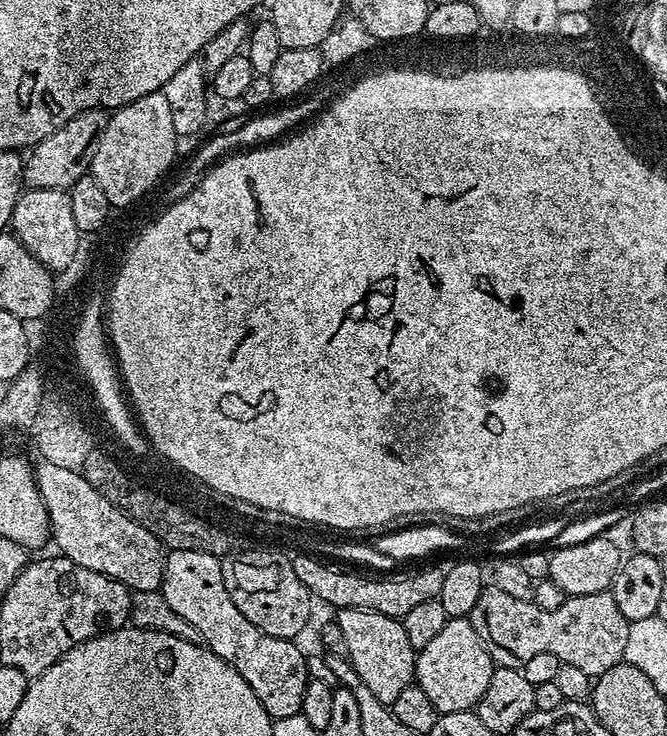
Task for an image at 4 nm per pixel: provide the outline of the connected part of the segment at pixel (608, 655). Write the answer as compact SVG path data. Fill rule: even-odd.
M485 587L482 594L478 594L478 603L474 606L470 619L474 634L482 638L482 646L486 646L493 661L501 668L520 668L537 654L554 654L554 658L558 658L561 664L575 666L577 670L583 670L593 678L606 674L606 670L623 661L630 623L622 610L618 610L618 602L614 602L611 591L570 596L565 598L562 606L558 606L558 610L542 610L531 599L519 601L513 595L492 587Z

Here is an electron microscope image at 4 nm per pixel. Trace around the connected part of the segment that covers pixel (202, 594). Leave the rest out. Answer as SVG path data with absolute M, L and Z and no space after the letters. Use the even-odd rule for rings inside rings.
M202 550L169 551L164 558L162 591L166 602L170 602L170 610L175 610L183 620L190 622L190 626L194 626L194 630L198 630L205 648L218 654L222 662L234 666L234 670L246 678L250 690L258 694L258 702L262 702L268 716L273 720L299 716L302 694L306 694L310 679L303 650L296 640L274 638L258 630L258 626L254 626L254 622L234 606L226 591L220 562L221 557Z

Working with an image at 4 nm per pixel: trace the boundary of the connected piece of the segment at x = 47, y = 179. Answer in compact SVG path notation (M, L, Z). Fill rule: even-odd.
M91 108L82 114L74 114L70 122L58 126L54 134L42 138L27 153L24 160L24 184L29 188L71 188L78 178L89 175L92 159L98 150L98 142L102 142L102 134L106 134L109 113L103 108Z

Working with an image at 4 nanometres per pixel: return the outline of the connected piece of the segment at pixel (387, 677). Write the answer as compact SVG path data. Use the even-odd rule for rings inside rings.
M342 608L335 613L334 623L342 626L342 635L346 637L347 659L352 661L352 668L358 670L358 678L366 682L370 694L378 702L389 706L414 682L416 675L417 649L410 646L406 638L403 623L397 617L378 614L361 608Z

